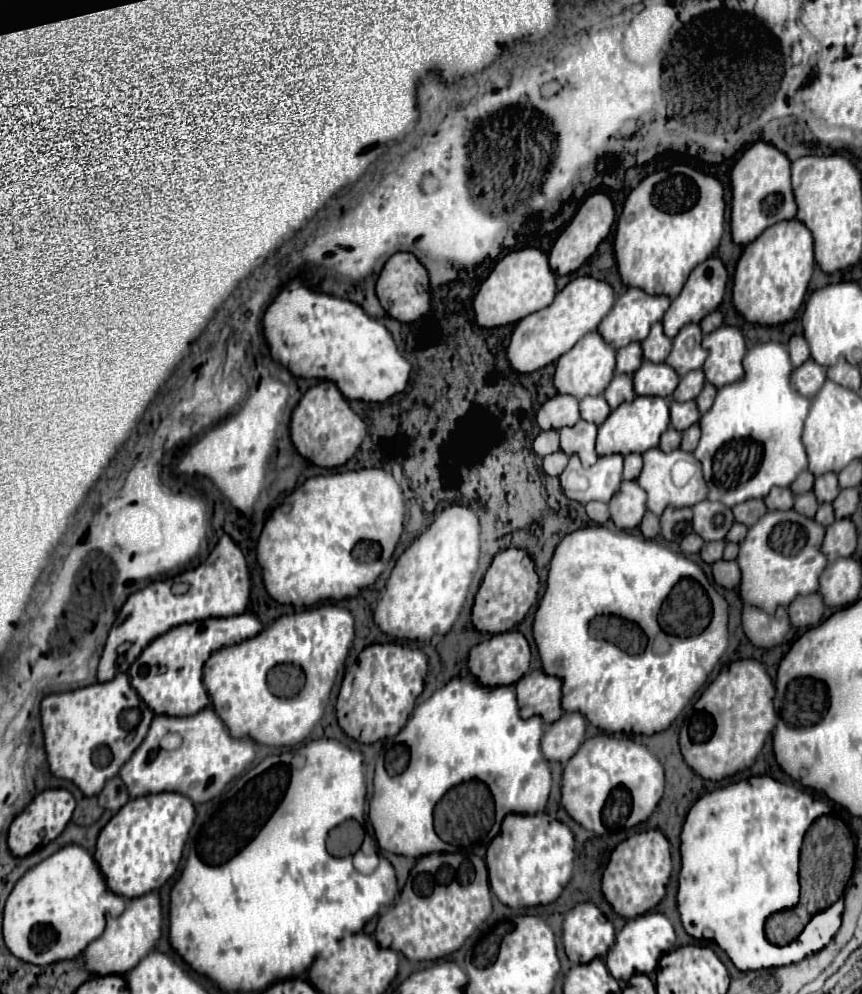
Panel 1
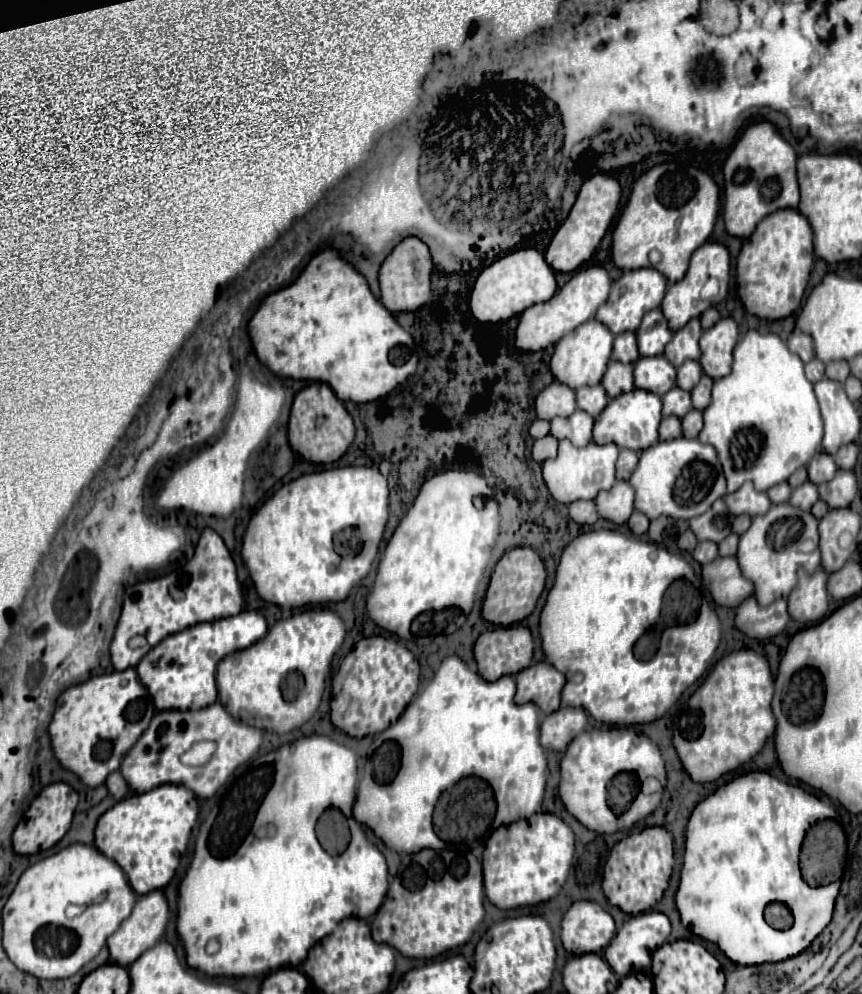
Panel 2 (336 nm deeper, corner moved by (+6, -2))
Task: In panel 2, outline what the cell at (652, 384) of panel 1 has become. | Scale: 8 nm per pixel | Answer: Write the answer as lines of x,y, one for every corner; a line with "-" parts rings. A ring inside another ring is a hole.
655,355
653,359
641,357
635,363
635,387
665,395
675,385
675,367
665,359
665,355

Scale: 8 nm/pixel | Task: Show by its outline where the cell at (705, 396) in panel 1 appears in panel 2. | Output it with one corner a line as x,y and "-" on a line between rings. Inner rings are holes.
701,375
701,381
691,391
691,399
693,399
695,409
703,411
711,403
711,387
713,387
713,379
707,377
707,375

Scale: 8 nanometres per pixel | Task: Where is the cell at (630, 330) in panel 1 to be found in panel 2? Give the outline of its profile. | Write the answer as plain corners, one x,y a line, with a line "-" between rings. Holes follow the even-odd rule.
641,267
633,271
625,271
611,287
609,299
597,309
595,319
605,323
613,335
619,335
623,331
635,331
641,325
641,319
647,311
657,309
661,305
661,299
667,289
667,279
653,267

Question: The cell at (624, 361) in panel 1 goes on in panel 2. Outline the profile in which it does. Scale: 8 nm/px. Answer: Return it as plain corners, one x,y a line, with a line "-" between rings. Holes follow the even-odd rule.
625,331
625,333
615,337
613,359
621,361
621,363
635,363
639,359
637,341
635,341
635,333
633,331

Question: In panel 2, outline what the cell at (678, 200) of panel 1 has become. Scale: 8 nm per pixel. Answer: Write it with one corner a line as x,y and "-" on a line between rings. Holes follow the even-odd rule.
663,163
651,167
647,173
643,173
629,197
627,207
621,213
621,219
613,231
613,261
619,269
633,269
633,267
649,267
649,253
655,249
661,253
661,261
655,265
657,271
661,271
669,283
675,283
677,279
683,279
691,253
701,247
713,233
713,225
719,211
719,189
715,181
701,169
695,167
681,167
673,163

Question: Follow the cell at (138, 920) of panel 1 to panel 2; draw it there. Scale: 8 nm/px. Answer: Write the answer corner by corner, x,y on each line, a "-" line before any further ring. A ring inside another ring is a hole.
151,891
149,895
141,895
131,911
131,915
123,921
123,925
109,937
107,947
111,953
111,959
123,967
129,967
141,953
145,953
149,947
153,947
165,933
169,919
169,907
163,891

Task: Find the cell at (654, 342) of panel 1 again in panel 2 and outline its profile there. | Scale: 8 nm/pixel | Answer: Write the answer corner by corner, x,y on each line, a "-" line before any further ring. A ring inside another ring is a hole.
653,309
645,315
635,335
637,335
637,345
639,345
639,355
649,357
649,355
663,353
665,345
673,337
673,331
667,327
667,319
663,317
661,309

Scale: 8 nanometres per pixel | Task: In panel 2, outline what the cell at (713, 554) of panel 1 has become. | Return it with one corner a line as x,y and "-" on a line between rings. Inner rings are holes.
699,541
695,551
693,551
693,559
699,561
701,565
711,563
713,559
717,559
717,555
719,555
717,553
717,543
713,543
713,541

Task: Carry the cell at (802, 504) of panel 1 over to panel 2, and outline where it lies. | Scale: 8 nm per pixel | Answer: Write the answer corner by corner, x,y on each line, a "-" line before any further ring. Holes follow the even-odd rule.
805,481
805,483
803,483
803,485
799,485
797,489
793,489
789,503
791,503
793,507
801,507
803,511
809,511
817,499
819,499
817,487
815,487
813,483

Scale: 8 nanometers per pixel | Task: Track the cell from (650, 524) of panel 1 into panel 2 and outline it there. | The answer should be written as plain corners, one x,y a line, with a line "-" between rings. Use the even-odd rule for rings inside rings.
633,511
633,515
629,517
627,525
629,525
629,529
631,529
633,535
643,535
649,529
649,519
641,511

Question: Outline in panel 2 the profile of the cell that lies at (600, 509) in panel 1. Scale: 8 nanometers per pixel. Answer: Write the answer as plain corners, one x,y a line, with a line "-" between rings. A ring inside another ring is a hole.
575,501
569,505
569,517
575,523
589,523
593,525
597,521
597,511
595,511
595,503
593,501

